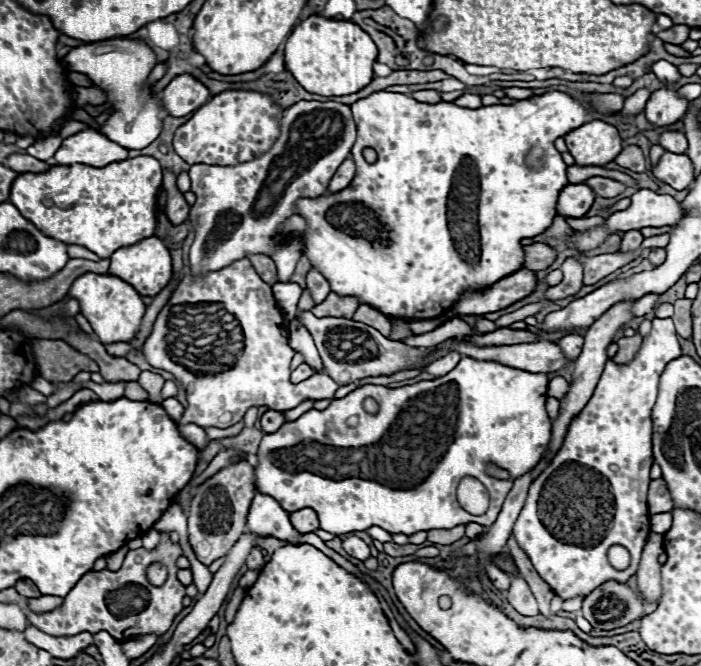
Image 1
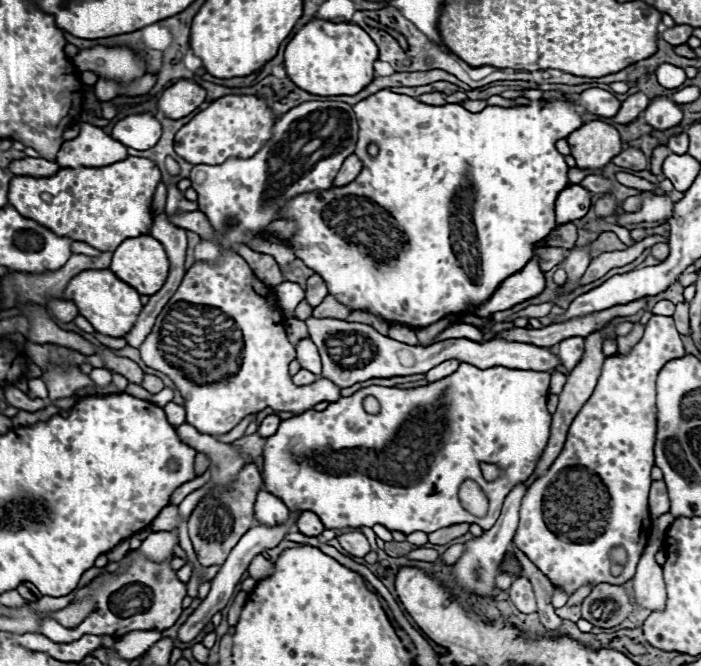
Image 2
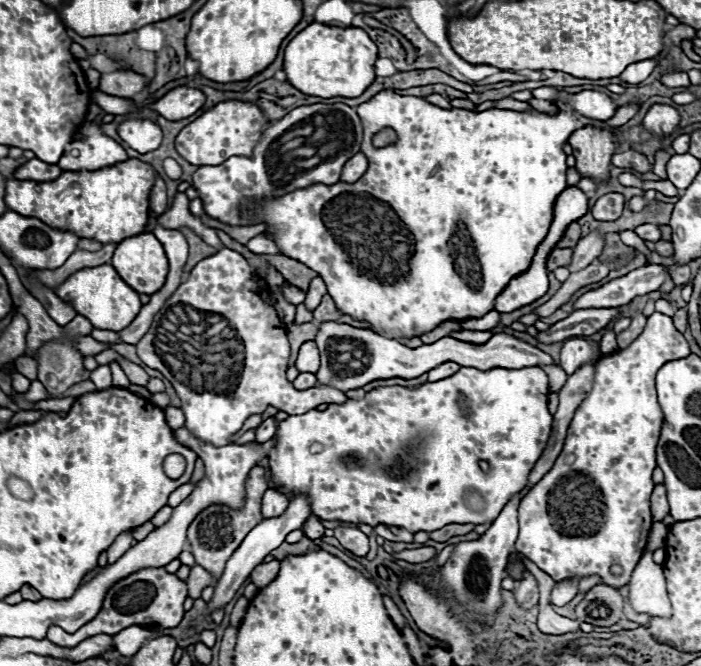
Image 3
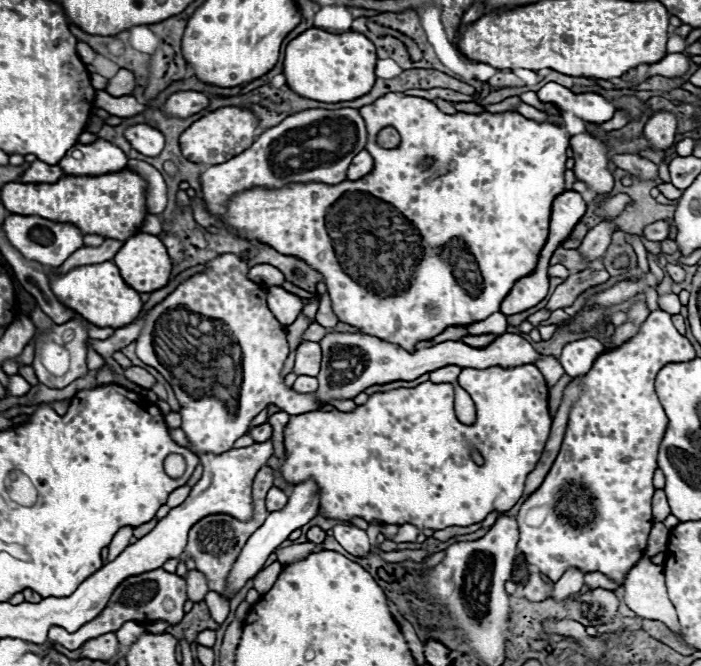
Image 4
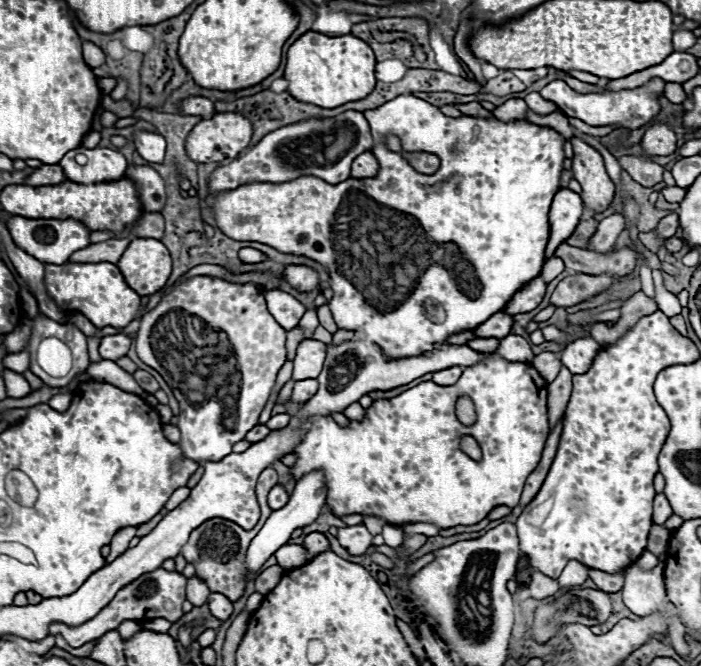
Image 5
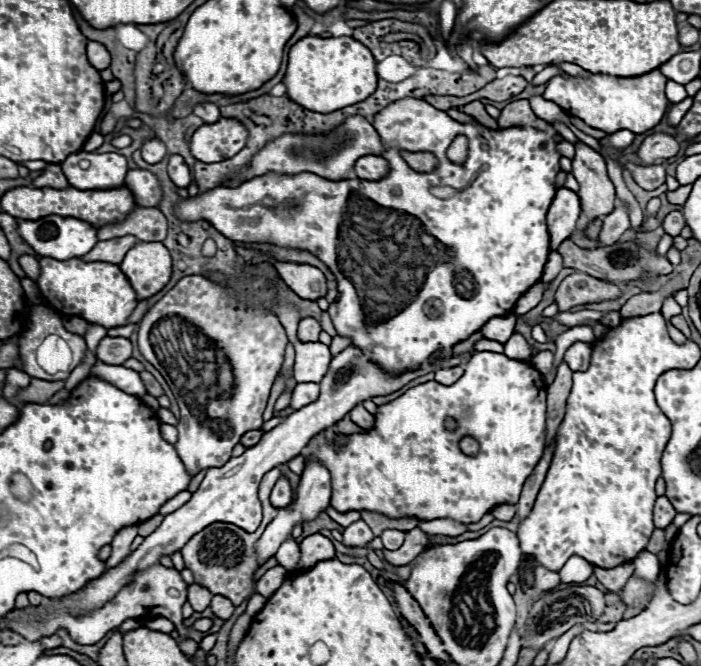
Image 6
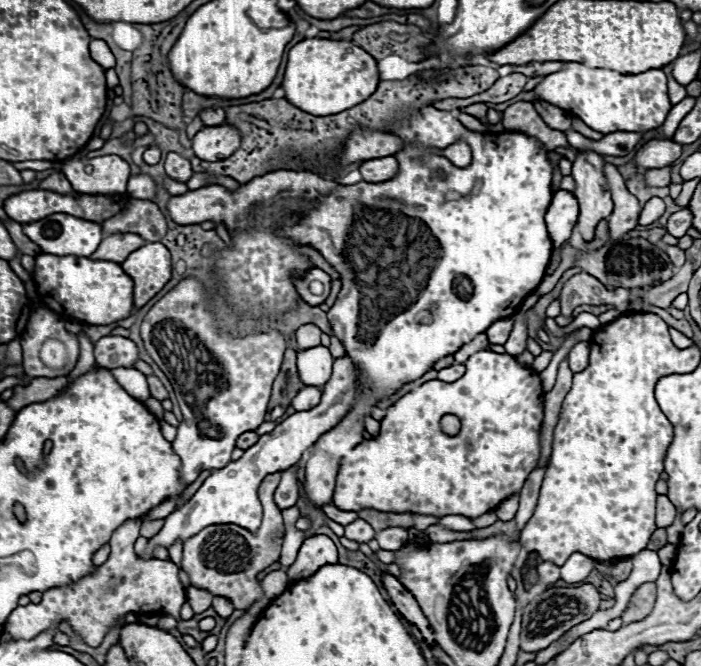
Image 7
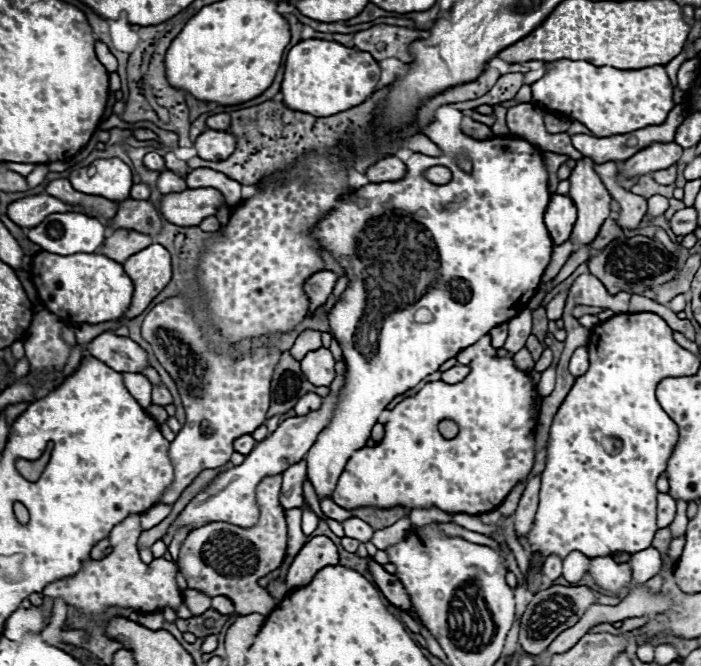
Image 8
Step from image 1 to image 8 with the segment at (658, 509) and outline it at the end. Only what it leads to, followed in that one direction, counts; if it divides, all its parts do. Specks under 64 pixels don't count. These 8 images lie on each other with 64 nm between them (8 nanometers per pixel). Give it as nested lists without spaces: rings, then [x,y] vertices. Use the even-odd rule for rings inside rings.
[[[658,494],[658,528],[672,524],[676,516],[676,500],[670,494]]]

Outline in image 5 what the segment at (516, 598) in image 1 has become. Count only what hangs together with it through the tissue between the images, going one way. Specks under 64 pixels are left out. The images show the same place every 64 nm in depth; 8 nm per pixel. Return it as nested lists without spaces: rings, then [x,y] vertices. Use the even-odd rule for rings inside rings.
[[[534,572],[528,590],[530,590],[530,596],[532,598],[542,600],[542,598],[552,596],[552,594],[558,592],[558,580],[556,578],[550,578],[550,576],[542,574],[542,572]]]

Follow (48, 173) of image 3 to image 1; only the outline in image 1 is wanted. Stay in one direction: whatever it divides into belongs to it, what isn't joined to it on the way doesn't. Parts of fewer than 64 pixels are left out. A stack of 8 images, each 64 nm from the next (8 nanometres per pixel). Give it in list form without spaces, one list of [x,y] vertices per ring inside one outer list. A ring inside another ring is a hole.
[[[12,154],[8,156],[6,160],[6,166],[10,166],[14,172],[18,174],[24,174],[24,172],[34,172],[34,174],[42,174],[50,168],[48,162],[44,160],[38,160],[34,156],[28,156],[28,154]]]

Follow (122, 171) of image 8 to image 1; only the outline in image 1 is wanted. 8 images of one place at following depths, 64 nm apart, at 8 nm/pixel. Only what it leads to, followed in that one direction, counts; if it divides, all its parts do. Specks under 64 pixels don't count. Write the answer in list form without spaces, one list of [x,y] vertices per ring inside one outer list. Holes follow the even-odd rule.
[[[86,128],[62,142],[58,152],[54,154],[56,164],[88,164],[88,166],[108,166],[112,162],[120,162],[128,158],[128,150],[110,142],[104,134]]]

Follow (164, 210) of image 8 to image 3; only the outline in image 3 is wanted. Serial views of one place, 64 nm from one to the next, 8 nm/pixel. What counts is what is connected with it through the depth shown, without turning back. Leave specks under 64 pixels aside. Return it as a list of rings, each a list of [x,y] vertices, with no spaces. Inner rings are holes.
[[[392,90],[378,92],[370,102],[360,104],[356,108],[356,112],[364,126],[364,140],[362,140],[360,150],[368,158],[366,174],[354,184],[348,184],[348,182],[338,182],[334,186],[318,184],[318,186],[302,188],[302,190],[292,190],[290,194],[284,194],[282,198],[268,198],[268,200],[256,202],[252,208],[260,214],[258,224],[262,222],[266,226],[264,234],[280,248],[280,252],[284,256],[300,260],[302,264],[306,264],[308,268],[312,268],[314,272],[320,274],[320,278],[328,286],[328,294],[334,298],[334,304],[338,306],[338,310],[342,310],[342,314],[346,314],[354,320],[368,322],[370,330],[374,330],[376,334],[382,334],[386,338],[404,342],[410,338],[418,338],[426,332],[432,332],[446,320],[470,320],[470,318],[486,316],[490,310],[494,310],[494,302],[496,302],[498,294],[502,294],[502,290],[508,286],[508,282],[530,268],[536,248],[548,234],[548,228],[550,228],[552,216],[554,216],[552,214],[554,200],[566,190],[568,166],[566,166],[566,154],[564,154],[562,146],[568,142],[568,138],[572,134],[570,118],[564,112],[550,116],[550,114],[542,114],[542,112],[516,112],[516,110],[498,110],[498,108],[484,110],[484,112],[470,112],[470,110],[458,110],[458,108],[444,110],[444,108],[438,108],[438,106],[426,102],[424,98],[400,96],[400,94],[394,94]],[[382,128],[394,128],[398,134],[398,142],[392,146],[374,148],[372,136],[376,132],[380,132]],[[358,262],[376,262],[376,266],[380,266],[384,270],[382,272],[384,276],[378,278],[368,270],[358,270]],[[296,494],[296,496],[290,498],[290,506],[286,508],[286,514],[280,514],[278,518],[266,518],[266,520],[262,520],[254,530],[250,530],[248,536],[244,538],[244,542],[238,546],[238,550],[236,550],[236,552],[232,554],[232,558],[228,560],[222,578],[218,580],[218,584],[216,584],[216,588],[214,588],[214,598],[212,598],[212,602],[208,602],[208,610],[212,612],[212,610],[216,610],[216,608],[226,606],[226,604],[234,598],[234,594],[238,592],[238,588],[248,580],[248,576],[252,574],[252,570],[254,570],[258,564],[262,564],[264,558],[266,558],[274,548],[278,548],[278,546],[284,542],[284,538],[286,538],[292,530],[302,528],[302,522],[306,522],[306,518],[310,518],[310,516],[312,516],[312,508],[310,508],[308,496],[306,496],[306,494]]]

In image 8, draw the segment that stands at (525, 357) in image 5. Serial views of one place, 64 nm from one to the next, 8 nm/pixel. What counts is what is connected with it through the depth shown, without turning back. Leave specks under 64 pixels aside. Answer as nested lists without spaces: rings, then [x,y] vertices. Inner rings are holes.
[[[524,310],[508,322],[508,338],[503,348],[510,354],[516,354],[526,346],[526,338],[530,336],[530,332],[532,332],[532,314],[530,310]]]

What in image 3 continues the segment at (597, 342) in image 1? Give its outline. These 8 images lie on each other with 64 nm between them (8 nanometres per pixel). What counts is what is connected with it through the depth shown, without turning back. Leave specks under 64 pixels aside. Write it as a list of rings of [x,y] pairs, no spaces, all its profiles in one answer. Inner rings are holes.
[[[596,356],[590,364],[582,366],[576,374],[568,376],[566,384],[562,386],[562,390],[558,392],[560,394],[560,404],[558,404],[558,410],[554,414],[554,422],[552,422],[552,434],[550,434],[550,440],[548,440],[548,446],[544,448],[540,460],[536,462],[534,470],[530,472],[528,476],[528,488],[532,488],[534,484],[540,482],[540,478],[552,468],[552,464],[556,462],[558,454],[562,452],[562,446],[564,446],[564,438],[566,438],[566,430],[572,422],[572,416],[576,412],[576,408],[580,406],[580,402],[588,396],[588,392],[592,390],[592,376],[594,376],[594,366],[598,362],[600,356]]]

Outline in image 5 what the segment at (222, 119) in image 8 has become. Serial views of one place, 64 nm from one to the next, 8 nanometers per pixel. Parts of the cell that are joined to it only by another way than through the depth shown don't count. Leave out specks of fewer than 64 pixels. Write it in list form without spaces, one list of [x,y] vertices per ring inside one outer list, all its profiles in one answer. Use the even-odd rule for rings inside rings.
[[[192,96],[182,102],[182,112],[188,116],[202,116],[202,118],[212,118],[216,114],[214,102],[202,96]]]

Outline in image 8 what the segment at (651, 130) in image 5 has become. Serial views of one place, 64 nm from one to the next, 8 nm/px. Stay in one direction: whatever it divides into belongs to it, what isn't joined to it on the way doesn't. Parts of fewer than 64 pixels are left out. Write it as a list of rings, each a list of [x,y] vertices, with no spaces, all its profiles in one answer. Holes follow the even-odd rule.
[[[676,142],[652,144],[634,154],[632,158],[628,158],[618,172],[622,178],[640,178],[676,164],[680,156],[682,156],[682,146],[678,146]]]

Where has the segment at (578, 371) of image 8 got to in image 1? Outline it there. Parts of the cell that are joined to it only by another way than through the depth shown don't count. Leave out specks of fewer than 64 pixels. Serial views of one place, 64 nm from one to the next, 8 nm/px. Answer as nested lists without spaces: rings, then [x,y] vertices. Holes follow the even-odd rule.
[[[568,334],[558,340],[558,346],[566,354],[566,358],[570,358],[570,362],[578,358],[578,354],[582,352],[582,344],[584,344],[584,336],[578,336],[578,334]]]

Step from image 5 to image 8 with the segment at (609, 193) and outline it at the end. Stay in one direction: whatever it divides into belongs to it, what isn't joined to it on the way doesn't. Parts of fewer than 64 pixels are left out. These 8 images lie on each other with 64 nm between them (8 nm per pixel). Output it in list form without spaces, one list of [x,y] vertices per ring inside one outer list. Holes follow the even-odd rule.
[[[582,158],[568,178],[568,196],[578,208],[578,220],[570,240],[578,240],[580,244],[590,244],[598,236],[602,222],[610,216],[610,194],[592,166],[594,162],[590,158]]]

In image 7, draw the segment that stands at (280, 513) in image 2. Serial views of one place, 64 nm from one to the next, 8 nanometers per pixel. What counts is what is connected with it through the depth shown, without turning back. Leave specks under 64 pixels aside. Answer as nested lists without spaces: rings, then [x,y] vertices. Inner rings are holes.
[[[292,466],[292,468],[282,472],[280,486],[274,492],[274,502],[276,502],[276,506],[280,510],[296,506],[296,502],[300,498],[300,486],[298,486],[298,474],[296,472],[298,472],[296,466]]]

